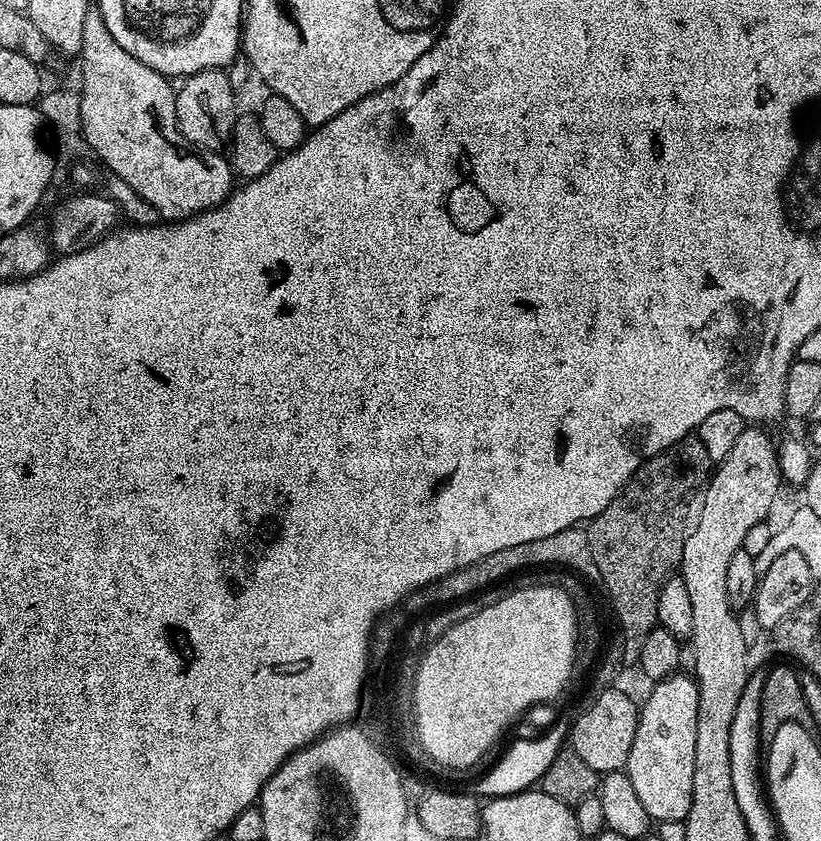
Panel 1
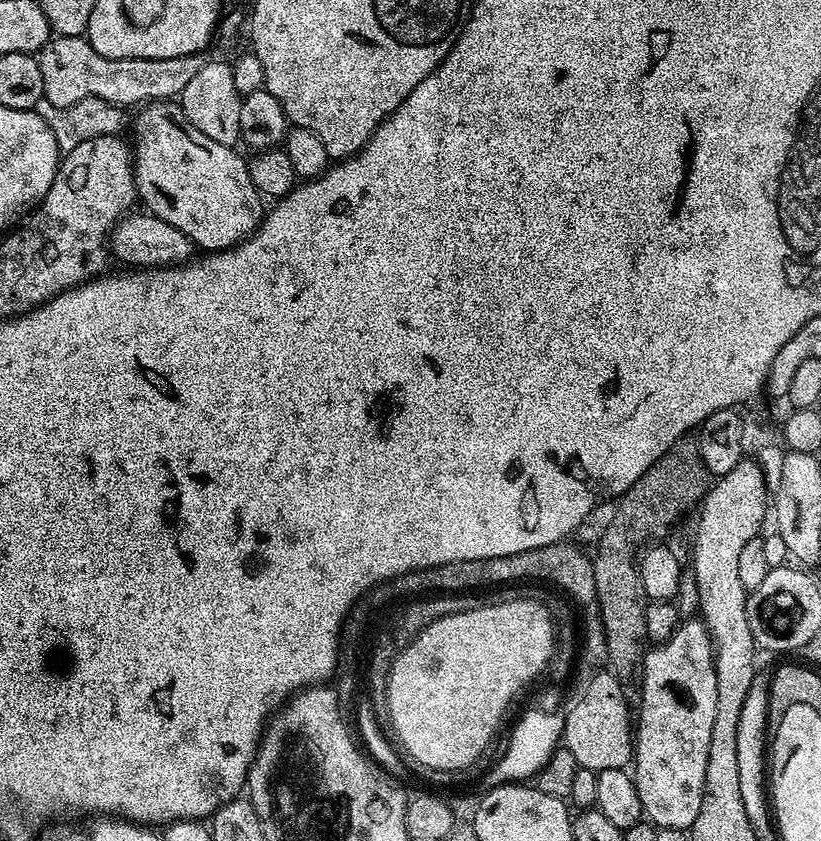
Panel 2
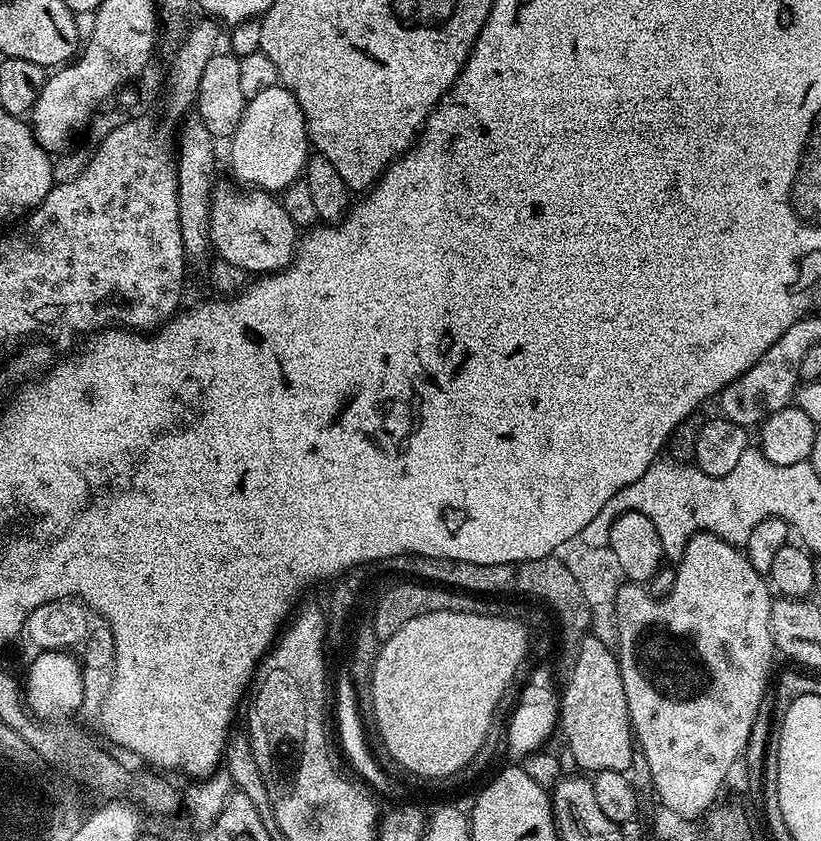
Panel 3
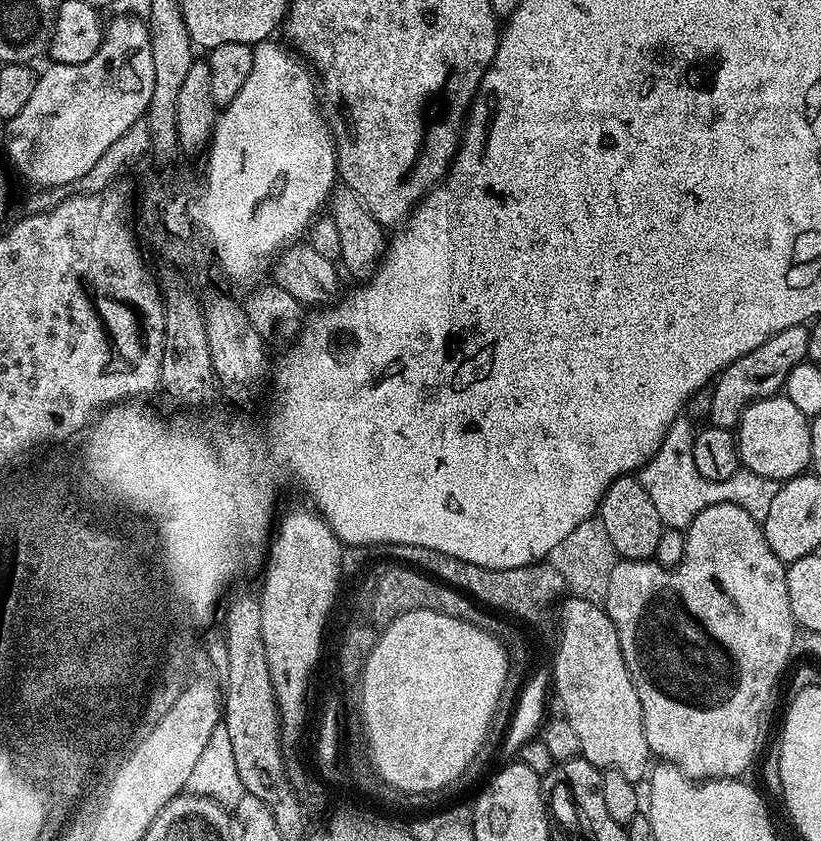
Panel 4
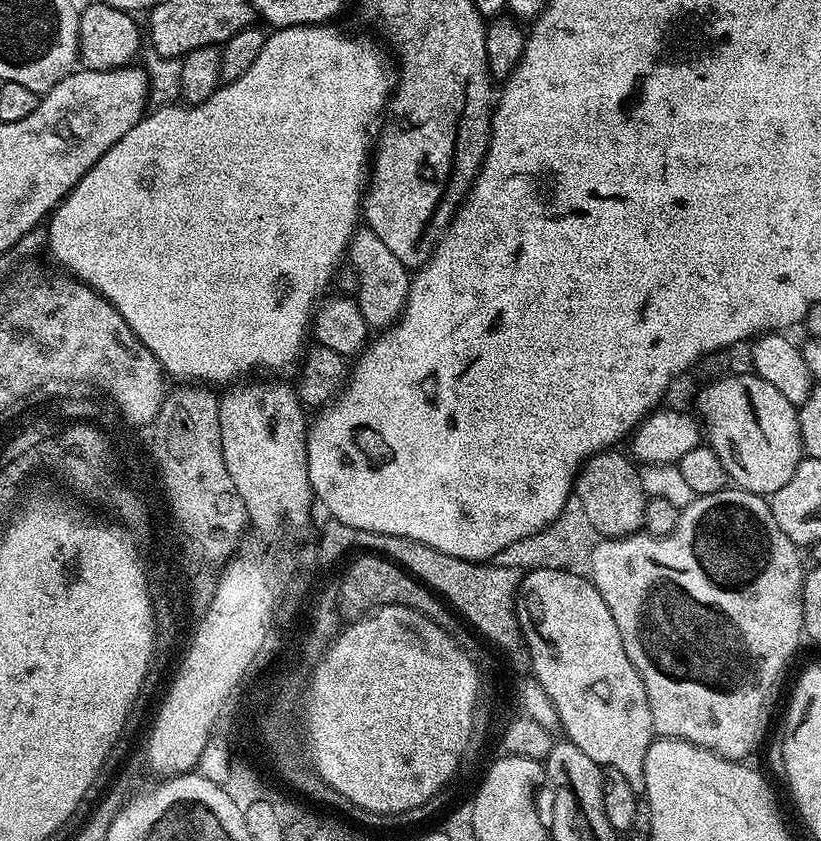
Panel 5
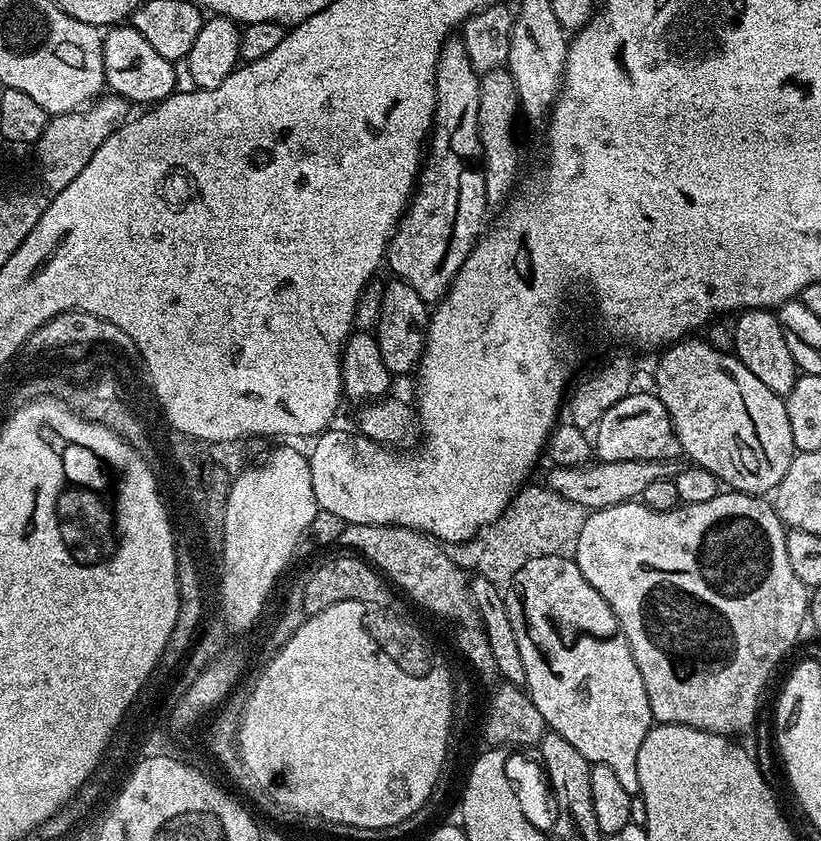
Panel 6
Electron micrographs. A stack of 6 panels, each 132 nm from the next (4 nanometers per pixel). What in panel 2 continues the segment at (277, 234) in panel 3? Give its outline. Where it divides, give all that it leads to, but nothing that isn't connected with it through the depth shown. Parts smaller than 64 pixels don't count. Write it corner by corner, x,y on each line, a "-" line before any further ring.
175,99
145,103
137,112
140,113
132,124
136,133
130,139
130,144
134,149
136,195
139,203
144,203
145,205
141,205
151,215
162,218
162,222
178,226
178,230
189,236
197,249
204,248
200,250
205,253
231,248
251,236
262,219
262,195
251,181
248,160
240,157
235,152
235,147
206,138
202,130
198,130
188,121

